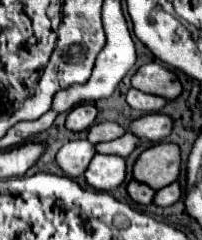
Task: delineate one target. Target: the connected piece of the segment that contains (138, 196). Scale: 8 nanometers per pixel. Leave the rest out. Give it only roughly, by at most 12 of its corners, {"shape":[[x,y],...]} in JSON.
{"shape":[[133,179],[127,191],[131,199],[149,205],[153,203],[155,189]]}

